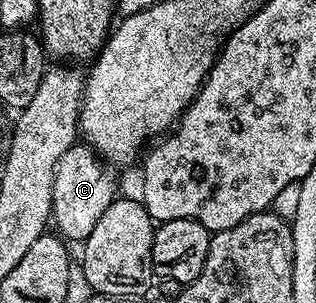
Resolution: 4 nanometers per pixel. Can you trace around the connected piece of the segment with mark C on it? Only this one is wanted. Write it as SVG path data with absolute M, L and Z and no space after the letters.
M77 144L62 152L62 160L58 160L54 172L51 216L59 237L69 243L80 244L90 236L90 232L94 232L94 224L98 224L102 212L106 212L106 208L110 208L118 196L111 173L113 171L105 165L100 155L87 144Z

